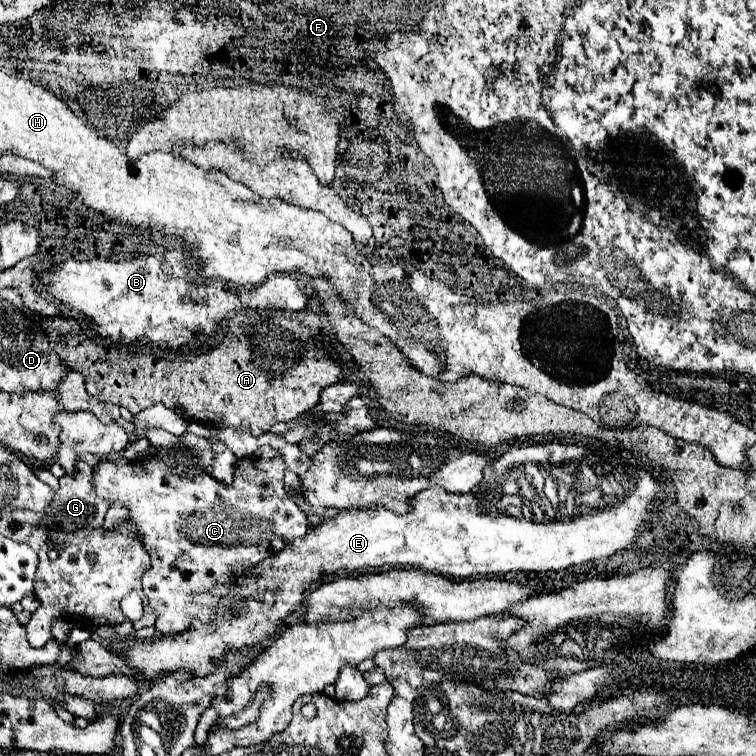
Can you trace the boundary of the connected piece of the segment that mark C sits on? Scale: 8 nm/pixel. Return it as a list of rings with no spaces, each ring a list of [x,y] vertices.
[[[277,456],[273,460],[261,460],[261,458],[245,458],[245,460],[239,460],[237,462],[237,470],[233,474],[233,484],[227,486],[219,480],[215,480],[211,474],[207,474],[205,470],[189,470],[189,472],[175,472],[173,468],[167,468],[163,462],[155,460],[155,458],[139,458],[139,460],[133,460],[133,462],[109,462],[109,460],[103,460],[97,470],[95,470],[95,476],[93,476],[93,486],[95,486],[95,492],[97,496],[101,498],[109,498],[111,502],[117,502],[117,504],[123,504],[129,508],[129,518],[137,524],[137,532],[139,532],[139,540],[145,544],[147,552],[151,554],[151,568],[143,574],[143,592],[145,596],[149,598],[149,604],[153,606],[155,614],[157,614],[157,620],[155,620],[155,630],[157,634],[161,636],[173,636],[175,632],[185,632],[193,620],[199,619],[204,624],[209,624],[216,619],[215,608],[218,605],[219,594],[225,594],[225,590],[229,590],[233,586],[233,580],[237,580],[237,576],[257,576],[255,574],[255,568],[261,560],[269,558],[269,556],[275,556],[277,552],[281,552],[285,548],[285,544],[289,544],[291,540],[295,538],[301,538],[307,534],[309,530],[309,520],[305,516],[305,512],[287,496],[285,488],[283,488],[283,474],[285,474],[285,460],[283,456]]]

